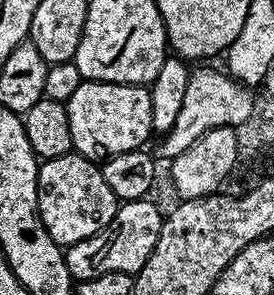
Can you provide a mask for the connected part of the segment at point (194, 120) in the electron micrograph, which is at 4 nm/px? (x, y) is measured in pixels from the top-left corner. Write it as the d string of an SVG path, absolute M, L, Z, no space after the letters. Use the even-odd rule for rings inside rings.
M192 70L189 85L185 89L185 101L181 101L181 110L177 121L173 121L173 129L169 129L160 139L158 158L164 161L175 159L189 145L193 145L202 135L209 133L214 127L242 128L242 123L252 122L257 111L257 99L251 96L252 88L237 79L231 78L226 70L198 71Z

